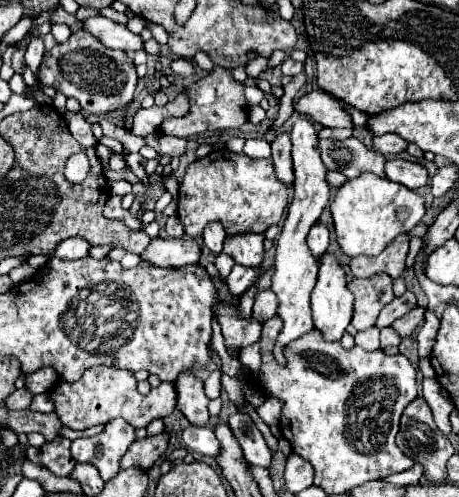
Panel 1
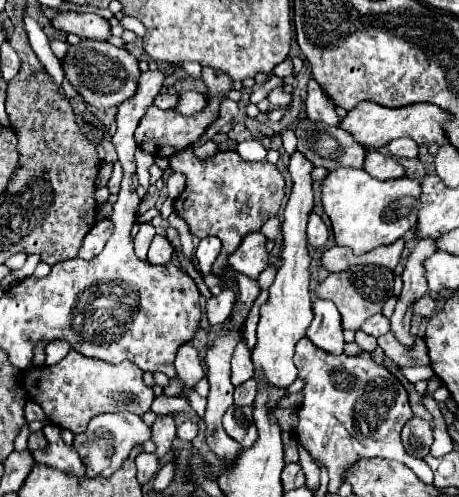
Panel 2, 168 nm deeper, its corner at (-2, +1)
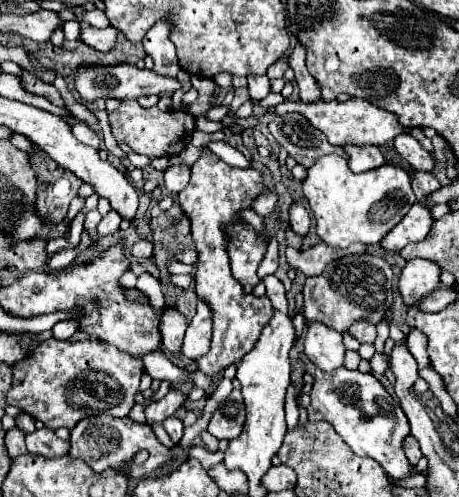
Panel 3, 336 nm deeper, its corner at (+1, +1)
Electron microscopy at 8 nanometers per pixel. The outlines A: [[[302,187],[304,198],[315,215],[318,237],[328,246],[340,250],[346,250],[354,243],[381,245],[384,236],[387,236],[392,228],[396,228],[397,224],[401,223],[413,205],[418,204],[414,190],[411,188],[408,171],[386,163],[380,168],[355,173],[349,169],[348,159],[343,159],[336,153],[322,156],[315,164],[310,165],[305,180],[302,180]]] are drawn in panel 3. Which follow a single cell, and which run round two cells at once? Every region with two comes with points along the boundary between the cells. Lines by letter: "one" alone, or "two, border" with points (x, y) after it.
A: one

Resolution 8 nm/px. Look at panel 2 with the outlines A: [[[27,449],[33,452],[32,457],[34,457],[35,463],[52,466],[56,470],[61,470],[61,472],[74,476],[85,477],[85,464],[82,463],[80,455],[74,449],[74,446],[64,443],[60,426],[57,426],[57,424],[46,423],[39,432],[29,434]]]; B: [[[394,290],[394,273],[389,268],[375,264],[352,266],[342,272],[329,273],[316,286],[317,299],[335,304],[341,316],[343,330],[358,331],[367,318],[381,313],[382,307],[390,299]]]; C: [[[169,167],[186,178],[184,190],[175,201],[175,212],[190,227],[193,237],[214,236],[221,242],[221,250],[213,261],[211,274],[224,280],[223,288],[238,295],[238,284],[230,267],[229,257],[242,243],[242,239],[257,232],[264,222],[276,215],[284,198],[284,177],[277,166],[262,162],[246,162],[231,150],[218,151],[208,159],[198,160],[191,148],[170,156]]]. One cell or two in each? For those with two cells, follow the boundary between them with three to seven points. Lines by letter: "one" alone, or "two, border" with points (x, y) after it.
A: two, border (42, 429), (41, 432), (46, 445), (33, 453)
B: one
C: one

